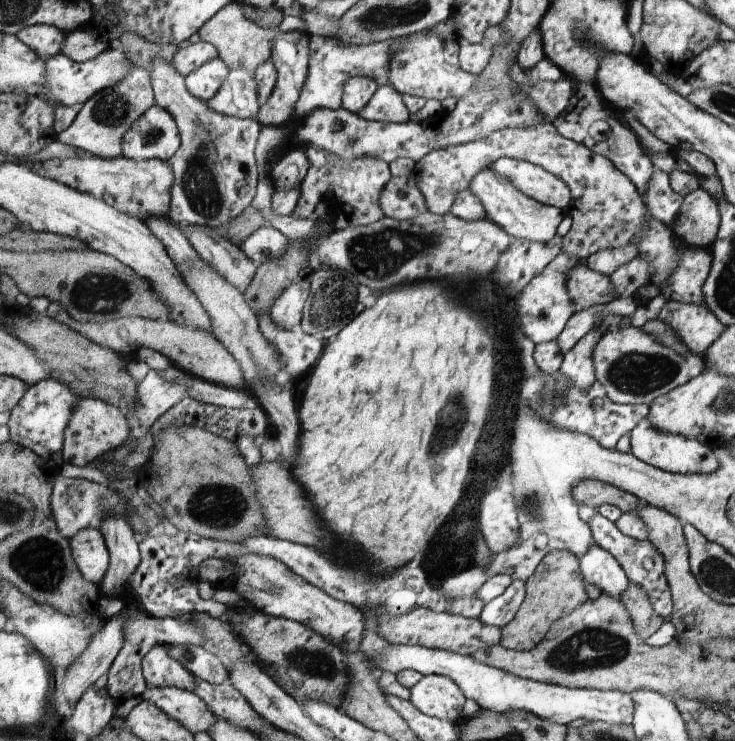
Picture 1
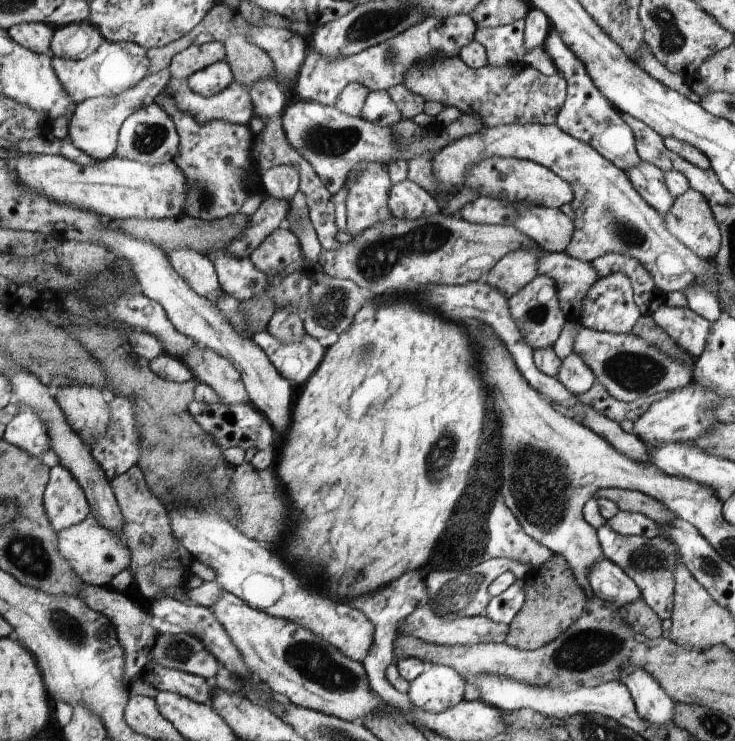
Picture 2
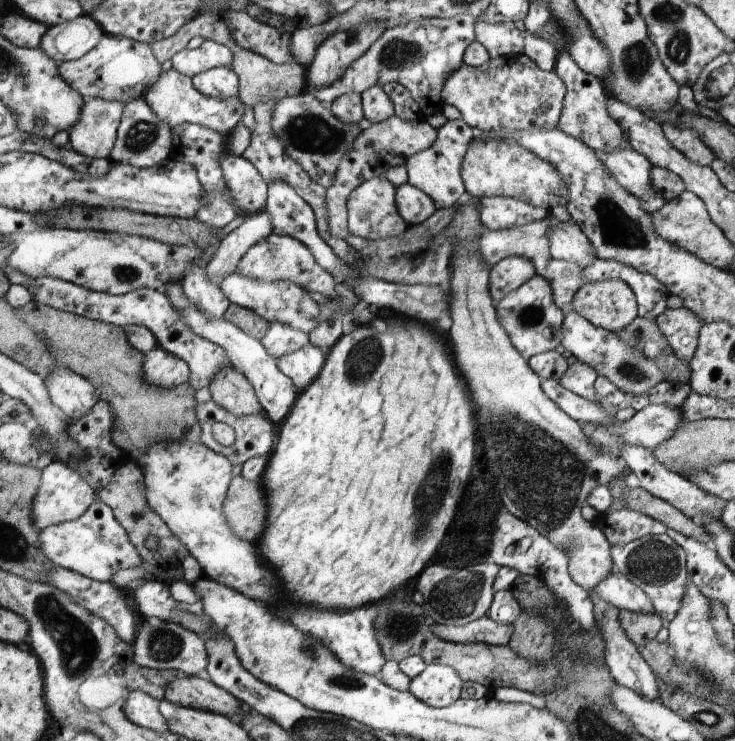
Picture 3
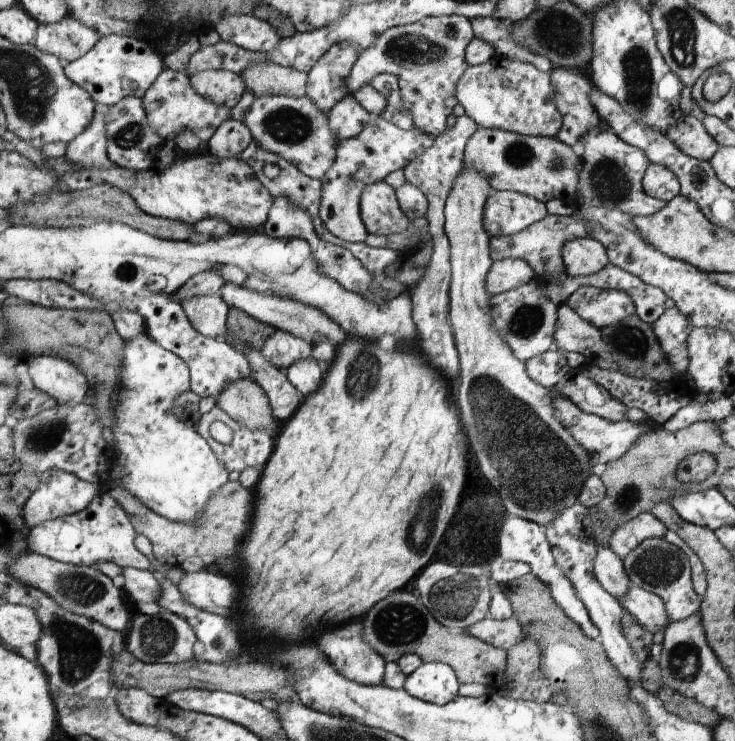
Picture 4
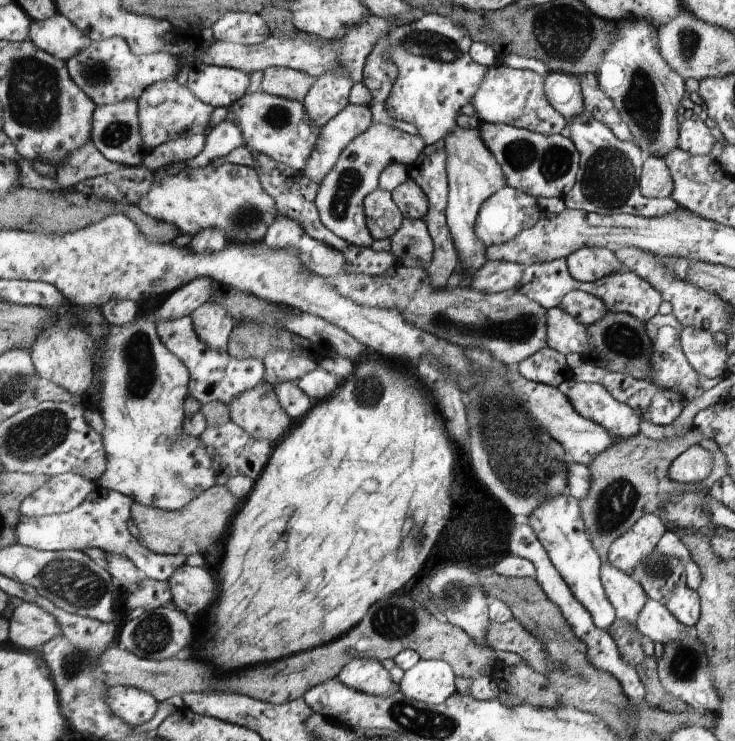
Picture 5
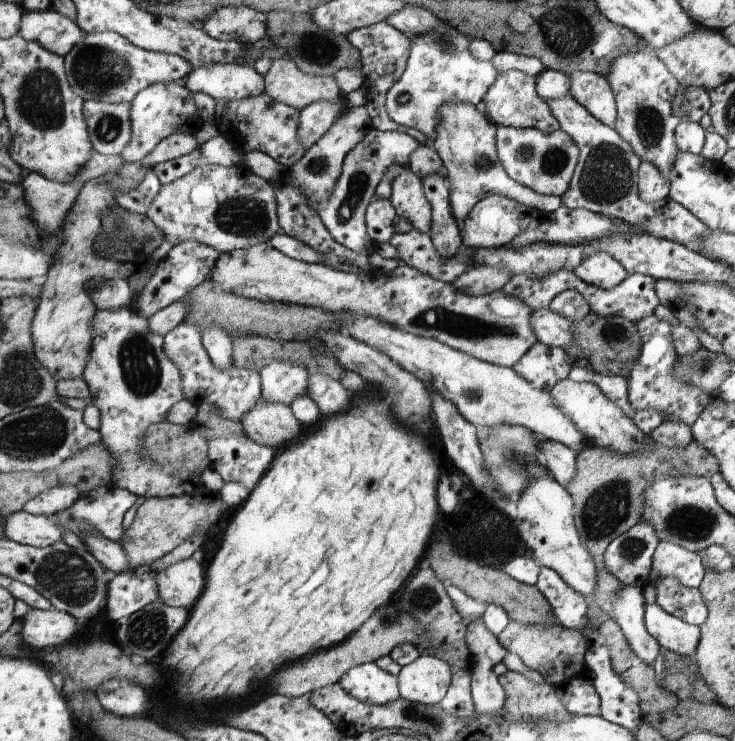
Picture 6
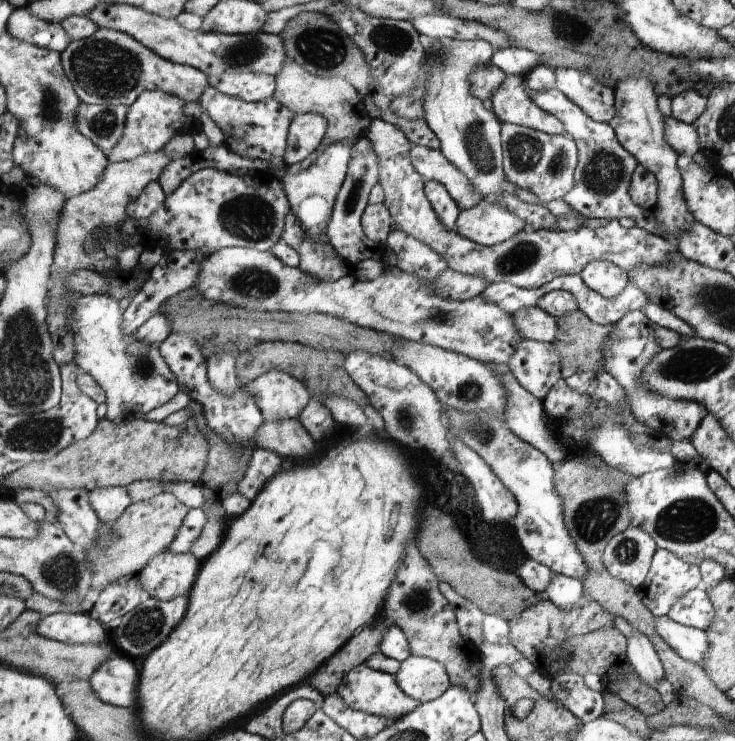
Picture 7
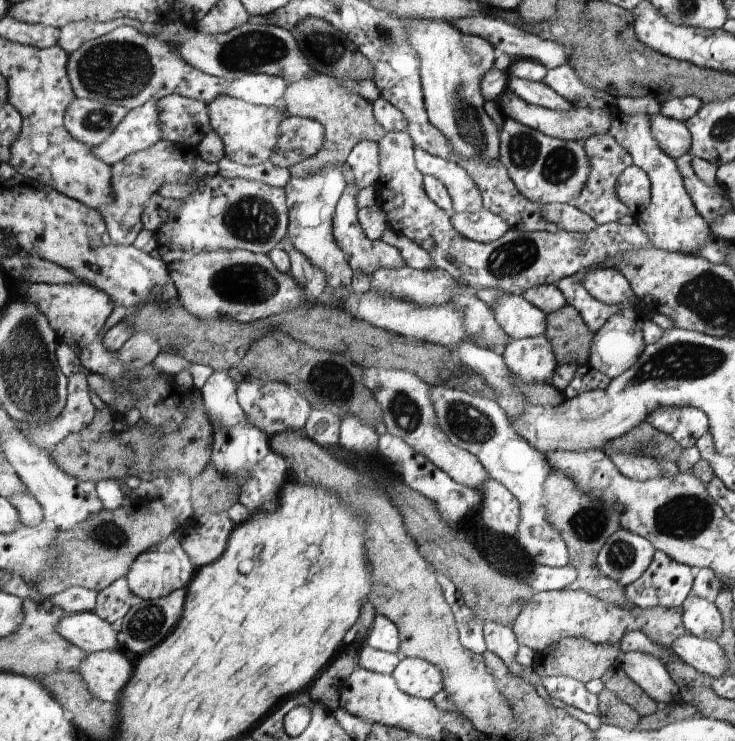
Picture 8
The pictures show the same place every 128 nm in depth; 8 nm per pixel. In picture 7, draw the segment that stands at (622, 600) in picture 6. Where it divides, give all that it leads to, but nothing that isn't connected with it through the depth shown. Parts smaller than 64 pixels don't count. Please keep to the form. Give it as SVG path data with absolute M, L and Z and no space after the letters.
M632 630L628 638L627 658L632 670L644 684L657 688L665 680L663 662L659 660L659 654L646 634Z

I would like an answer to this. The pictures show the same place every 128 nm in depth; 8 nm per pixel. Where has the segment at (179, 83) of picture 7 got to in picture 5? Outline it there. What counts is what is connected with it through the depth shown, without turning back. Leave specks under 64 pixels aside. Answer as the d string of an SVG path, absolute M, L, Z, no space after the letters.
M111 37L93 41L77 56L66 61L74 81L98 104L115 104L127 99L137 100L142 92L156 82L177 78L180 73L179 57L159 51L138 55L131 50L127 39Z

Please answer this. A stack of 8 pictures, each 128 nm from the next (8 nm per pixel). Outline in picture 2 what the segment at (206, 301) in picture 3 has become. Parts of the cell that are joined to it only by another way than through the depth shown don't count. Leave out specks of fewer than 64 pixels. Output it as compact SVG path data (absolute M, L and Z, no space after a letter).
M183 247L173 249L169 257L175 270L183 275L197 294L208 298L212 303L217 303L222 298L224 290L219 282L214 260L209 255Z

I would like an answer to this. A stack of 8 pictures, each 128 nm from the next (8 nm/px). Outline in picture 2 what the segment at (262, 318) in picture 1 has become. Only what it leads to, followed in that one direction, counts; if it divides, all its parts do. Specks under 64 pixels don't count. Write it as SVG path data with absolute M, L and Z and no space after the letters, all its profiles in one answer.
M269 331L259 333L253 339L270 355L277 370L299 389L317 372L328 351L318 339L309 334L303 340L290 343L283 343Z

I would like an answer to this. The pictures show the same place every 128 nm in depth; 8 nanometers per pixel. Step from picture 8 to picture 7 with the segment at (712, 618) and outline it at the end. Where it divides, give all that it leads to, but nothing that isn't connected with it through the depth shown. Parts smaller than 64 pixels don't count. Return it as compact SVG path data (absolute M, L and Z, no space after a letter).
M698 587L685 593L667 616L682 625L705 631L714 617L714 607L709 595Z

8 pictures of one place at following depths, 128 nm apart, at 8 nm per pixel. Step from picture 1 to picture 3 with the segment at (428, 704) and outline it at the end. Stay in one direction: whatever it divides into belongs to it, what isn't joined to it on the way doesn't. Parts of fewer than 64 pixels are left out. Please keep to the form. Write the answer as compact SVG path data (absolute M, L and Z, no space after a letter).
M433 663L412 678L410 691L434 707L448 707L462 697L465 683L452 666Z

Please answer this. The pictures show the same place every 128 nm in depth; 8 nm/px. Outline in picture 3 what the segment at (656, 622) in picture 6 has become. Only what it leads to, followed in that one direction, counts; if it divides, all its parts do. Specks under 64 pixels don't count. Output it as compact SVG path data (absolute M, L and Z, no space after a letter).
M616 570L604 578L595 590L607 602L625 612L633 611L635 614L656 612L651 597L640 586L637 586L636 582Z

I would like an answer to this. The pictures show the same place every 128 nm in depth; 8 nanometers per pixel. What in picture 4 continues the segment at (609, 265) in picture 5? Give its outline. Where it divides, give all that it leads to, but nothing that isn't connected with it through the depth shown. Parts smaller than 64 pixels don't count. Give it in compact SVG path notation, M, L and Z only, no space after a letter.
M593 238L568 242L562 253L566 272L572 277L594 275L613 265L607 247Z

